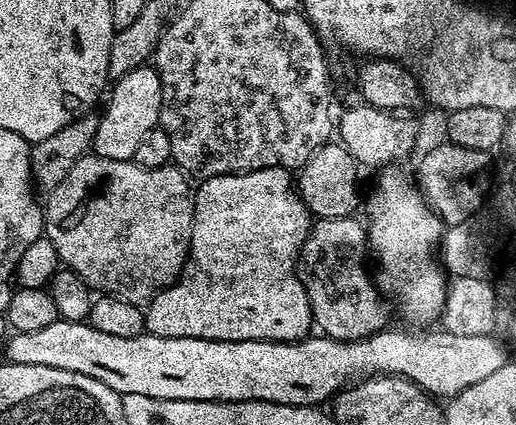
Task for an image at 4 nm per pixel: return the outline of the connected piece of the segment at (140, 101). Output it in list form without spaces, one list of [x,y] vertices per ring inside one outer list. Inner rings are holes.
[[[143,64],[130,70],[117,79],[109,91],[110,103],[106,111],[101,111],[99,128],[96,130],[92,150],[99,158],[108,160],[131,161],[142,137],[150,129],[158,126],[158,112],[162,107],[162,89],[158,80],[158,73],[153,65]]]

